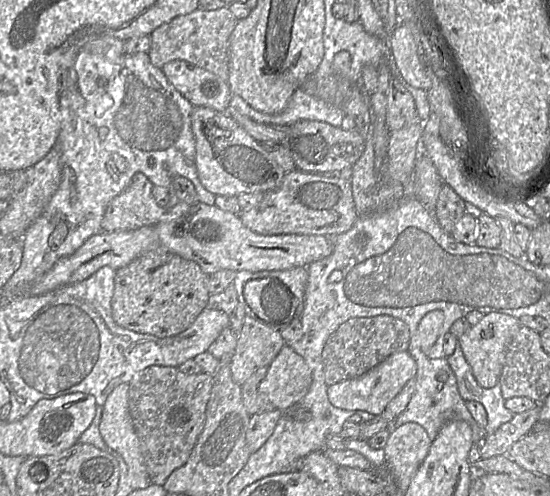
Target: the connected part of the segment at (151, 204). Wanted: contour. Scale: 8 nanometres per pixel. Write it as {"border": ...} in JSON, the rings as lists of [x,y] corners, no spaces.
{"border":[[[136,173],[127,188],[108,204],[101,221],[101,231],[120,232],[156,225],[166,209],[160,207],[153,195],[154,185],[143,173]]]}

